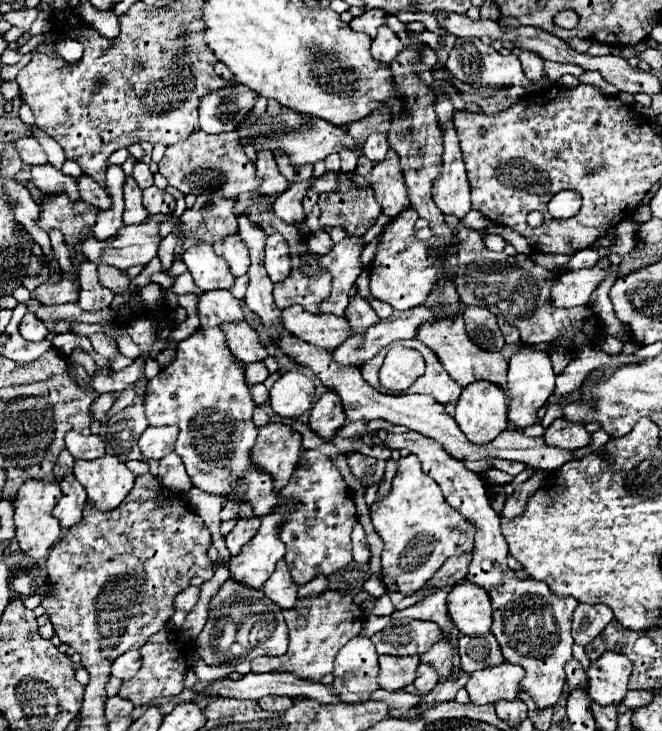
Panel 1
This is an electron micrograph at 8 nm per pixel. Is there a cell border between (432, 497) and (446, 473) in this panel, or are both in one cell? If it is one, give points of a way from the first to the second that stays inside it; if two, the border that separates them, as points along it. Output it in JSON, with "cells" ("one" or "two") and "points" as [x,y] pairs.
{"cells":"two","points":[[410,453],[414,453],[414,456],[418,457],[424,472],[439,484],[445,496],[445,501],[476,528],[472,552]]}

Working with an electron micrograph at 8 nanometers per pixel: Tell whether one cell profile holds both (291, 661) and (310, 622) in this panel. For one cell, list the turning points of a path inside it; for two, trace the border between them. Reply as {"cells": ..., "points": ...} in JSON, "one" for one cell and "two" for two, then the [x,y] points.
{"cells":"one","points":[[313,650]]}

